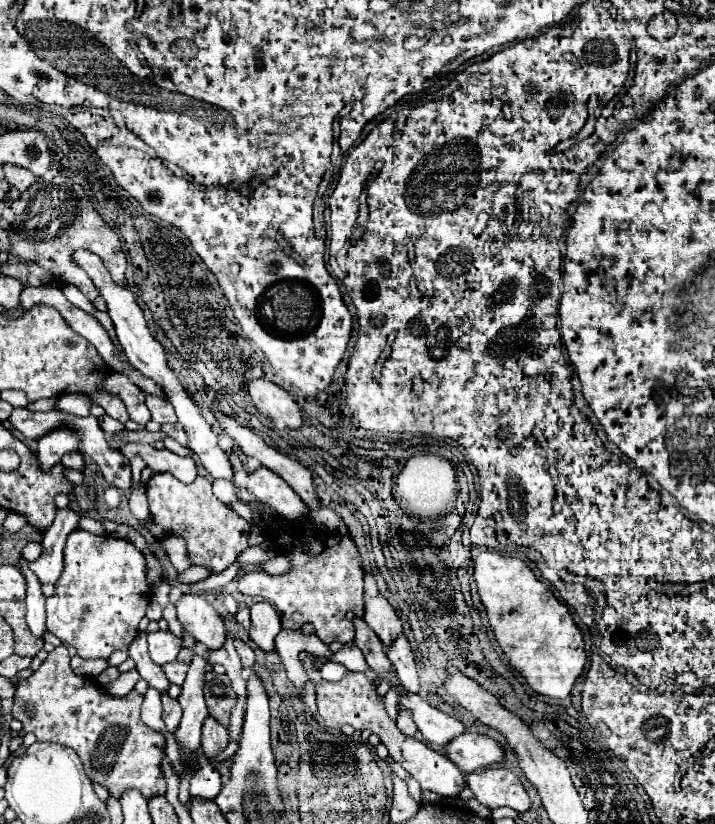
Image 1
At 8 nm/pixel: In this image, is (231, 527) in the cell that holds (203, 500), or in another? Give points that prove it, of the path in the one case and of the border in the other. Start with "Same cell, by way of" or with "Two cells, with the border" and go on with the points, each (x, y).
Same cell, by way of (226, 531)

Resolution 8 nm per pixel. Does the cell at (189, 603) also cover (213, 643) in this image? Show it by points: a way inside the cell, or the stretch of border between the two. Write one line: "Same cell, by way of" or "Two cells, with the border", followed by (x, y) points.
Same cell, by way of (195, 618)

